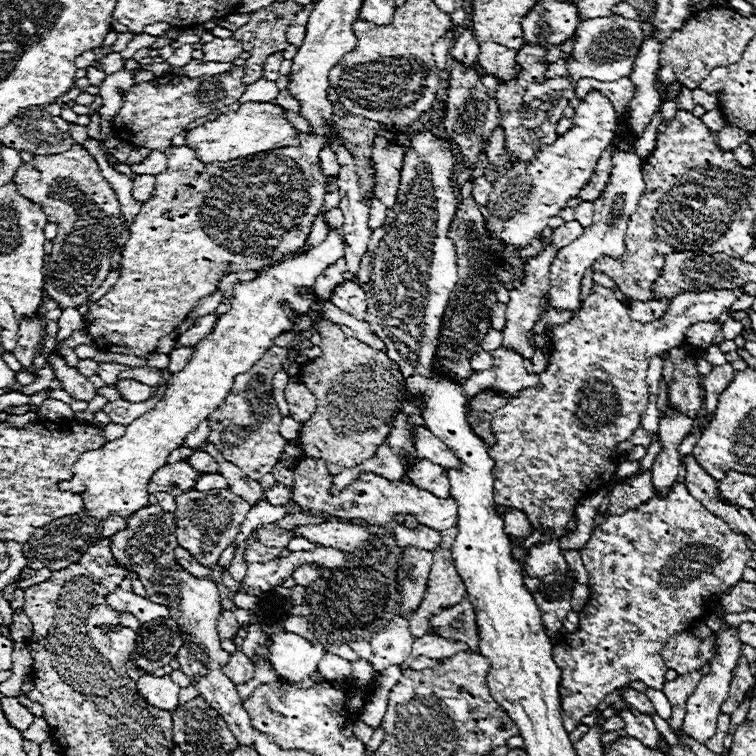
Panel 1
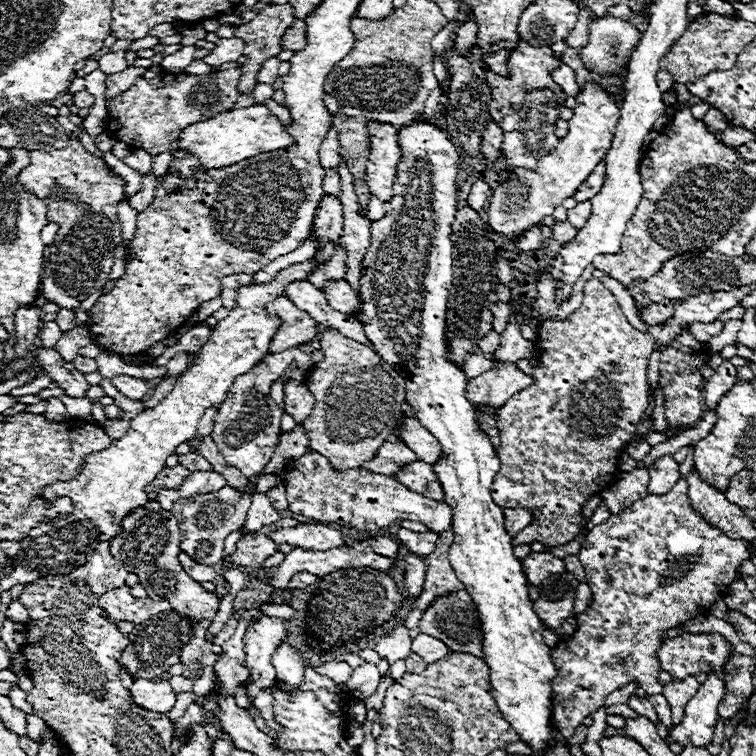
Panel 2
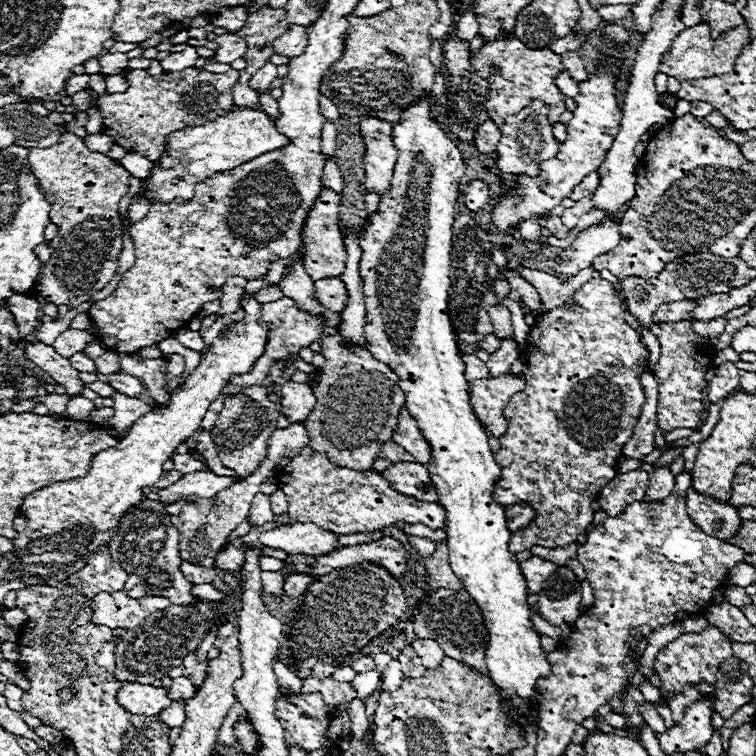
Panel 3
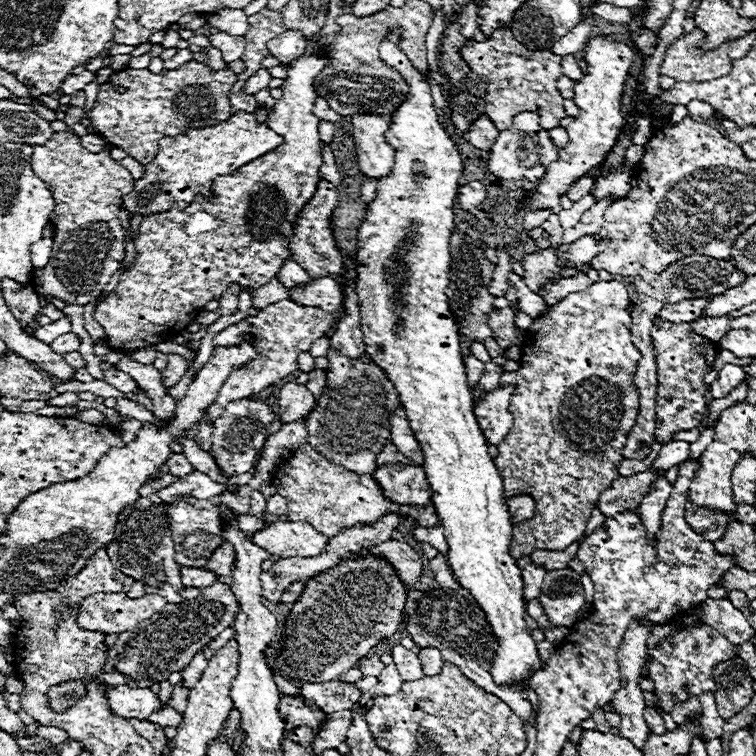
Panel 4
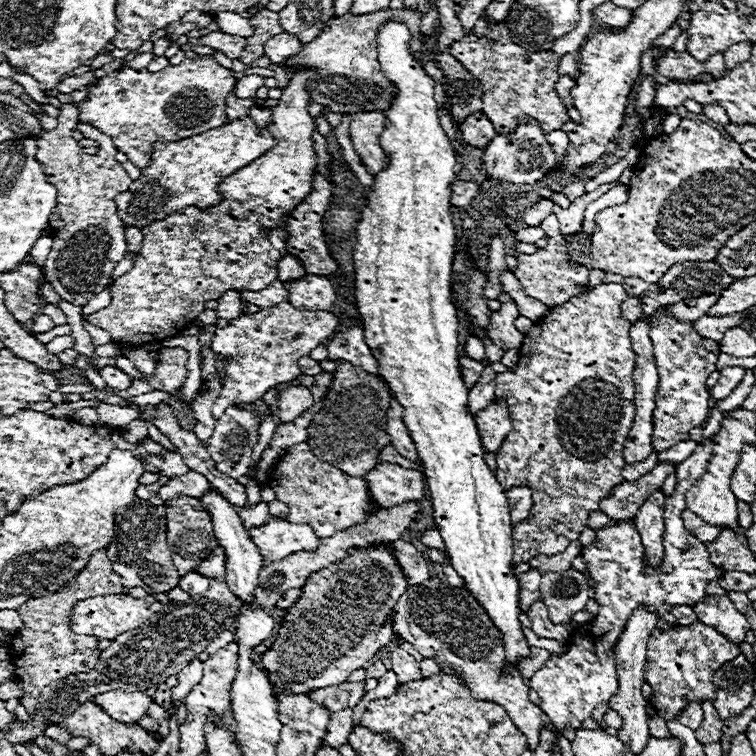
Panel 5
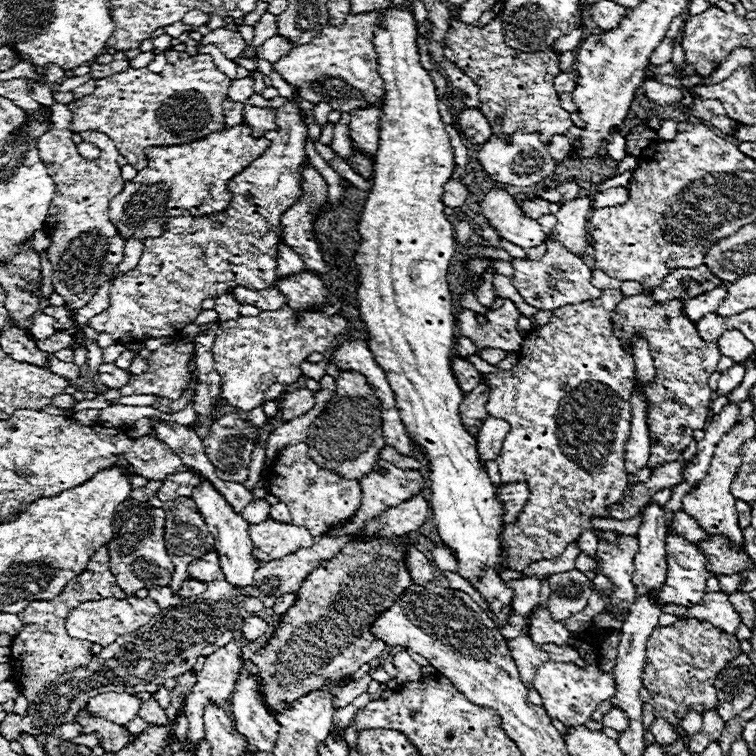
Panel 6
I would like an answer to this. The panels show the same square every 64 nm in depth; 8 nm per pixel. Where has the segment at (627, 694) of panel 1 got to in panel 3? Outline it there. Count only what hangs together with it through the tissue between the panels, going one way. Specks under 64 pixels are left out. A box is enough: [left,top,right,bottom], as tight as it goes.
[638,702,666,734]

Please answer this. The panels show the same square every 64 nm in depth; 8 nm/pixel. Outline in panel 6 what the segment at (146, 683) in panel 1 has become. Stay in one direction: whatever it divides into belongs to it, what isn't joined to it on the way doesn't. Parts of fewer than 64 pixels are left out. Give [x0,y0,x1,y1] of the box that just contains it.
[86,692,142,724]

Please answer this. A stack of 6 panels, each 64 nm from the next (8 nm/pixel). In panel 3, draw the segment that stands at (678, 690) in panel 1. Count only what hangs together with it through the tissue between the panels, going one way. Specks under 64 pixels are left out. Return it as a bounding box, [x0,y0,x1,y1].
[668,684,700,724]

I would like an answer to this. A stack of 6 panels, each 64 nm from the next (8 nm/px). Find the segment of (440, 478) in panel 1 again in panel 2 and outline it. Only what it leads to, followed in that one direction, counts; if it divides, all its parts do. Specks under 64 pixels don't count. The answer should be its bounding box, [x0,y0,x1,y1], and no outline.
[396,460,444,500]

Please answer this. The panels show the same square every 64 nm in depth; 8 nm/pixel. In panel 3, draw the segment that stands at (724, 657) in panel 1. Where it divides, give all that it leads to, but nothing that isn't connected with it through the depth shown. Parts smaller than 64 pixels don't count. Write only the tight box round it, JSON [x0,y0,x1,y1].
[658,696,716,754]

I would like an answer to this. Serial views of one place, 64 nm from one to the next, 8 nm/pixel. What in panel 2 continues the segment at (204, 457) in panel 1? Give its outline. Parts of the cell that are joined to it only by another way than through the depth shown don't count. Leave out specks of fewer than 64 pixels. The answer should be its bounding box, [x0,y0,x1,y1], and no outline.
[180,452,212,472]

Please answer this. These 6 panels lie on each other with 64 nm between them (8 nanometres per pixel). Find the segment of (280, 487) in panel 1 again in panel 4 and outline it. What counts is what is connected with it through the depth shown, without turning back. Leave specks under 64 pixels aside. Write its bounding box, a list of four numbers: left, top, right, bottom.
[268,494,288,516]

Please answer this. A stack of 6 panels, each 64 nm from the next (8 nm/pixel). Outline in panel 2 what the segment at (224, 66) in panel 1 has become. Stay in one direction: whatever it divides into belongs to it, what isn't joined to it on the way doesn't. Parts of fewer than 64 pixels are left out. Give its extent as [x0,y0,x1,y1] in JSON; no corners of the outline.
[184,60,216,76]

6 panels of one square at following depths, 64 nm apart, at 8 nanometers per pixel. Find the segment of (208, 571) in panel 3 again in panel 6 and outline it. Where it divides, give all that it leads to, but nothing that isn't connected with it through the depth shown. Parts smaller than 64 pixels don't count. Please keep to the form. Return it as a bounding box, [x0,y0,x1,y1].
[180,578,206,598]

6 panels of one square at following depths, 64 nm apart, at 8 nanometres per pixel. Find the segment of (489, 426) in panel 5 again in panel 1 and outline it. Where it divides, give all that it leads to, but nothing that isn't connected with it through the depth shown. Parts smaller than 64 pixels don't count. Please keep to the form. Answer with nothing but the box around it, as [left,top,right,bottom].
[464,348,540,396]

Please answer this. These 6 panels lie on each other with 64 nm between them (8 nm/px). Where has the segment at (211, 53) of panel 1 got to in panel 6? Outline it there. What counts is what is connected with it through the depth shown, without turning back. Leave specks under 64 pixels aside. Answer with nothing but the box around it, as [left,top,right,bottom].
[198,28,246,60]

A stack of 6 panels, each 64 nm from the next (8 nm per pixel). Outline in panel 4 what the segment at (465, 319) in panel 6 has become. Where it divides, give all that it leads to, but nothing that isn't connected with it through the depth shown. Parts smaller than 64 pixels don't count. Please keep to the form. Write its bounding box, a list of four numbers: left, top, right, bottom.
[489,308,520,348]

